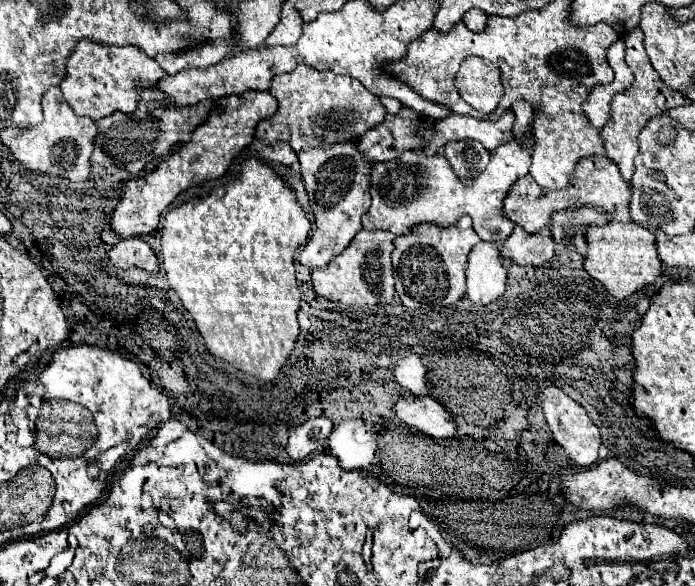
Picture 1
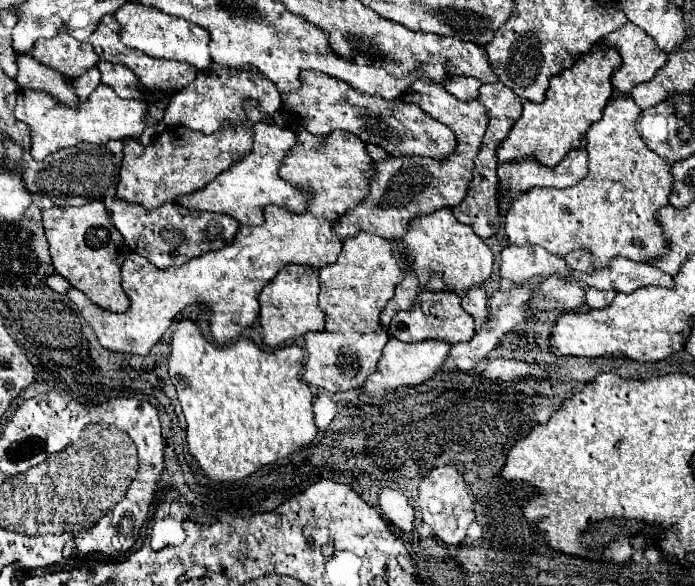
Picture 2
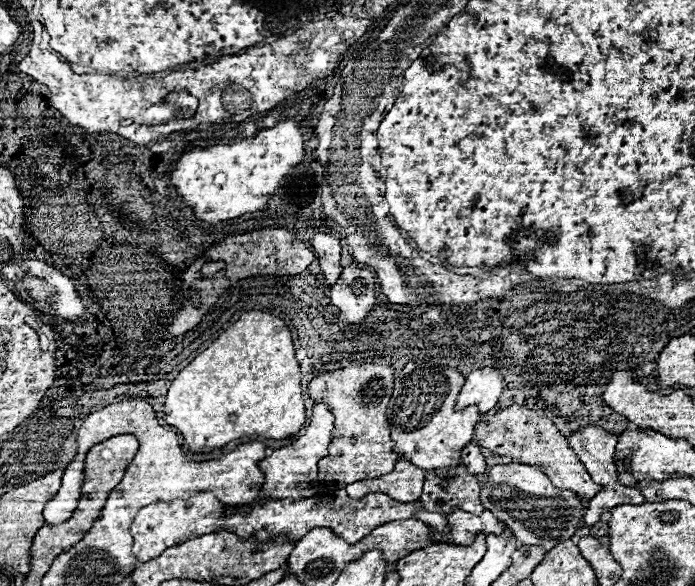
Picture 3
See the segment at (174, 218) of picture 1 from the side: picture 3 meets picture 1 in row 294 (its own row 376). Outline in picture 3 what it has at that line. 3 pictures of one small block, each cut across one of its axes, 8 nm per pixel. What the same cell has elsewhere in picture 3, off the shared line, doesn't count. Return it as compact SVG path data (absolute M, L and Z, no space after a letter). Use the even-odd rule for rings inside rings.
M251 310L242 314L232 328L228 328L214 344L200 352L172 382L164 402L164 420L178 428L184 444L194 454L212 452L214 448L222 448L228 442L244 436L262 436L266 440L284 440L296 436L304 426L306 416L300 372L296 368L292 334L288 326L266 311Z

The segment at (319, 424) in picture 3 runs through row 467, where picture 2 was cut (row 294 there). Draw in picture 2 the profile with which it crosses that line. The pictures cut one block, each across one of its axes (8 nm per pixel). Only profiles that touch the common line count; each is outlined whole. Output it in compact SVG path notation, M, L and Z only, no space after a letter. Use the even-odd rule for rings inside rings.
M290 264L270 280L260 292L260 324L264 328L264 342L268 346L280 346L288 340L296 340L310 330L324 328L324 312L318 306L318 268L304 264Z

